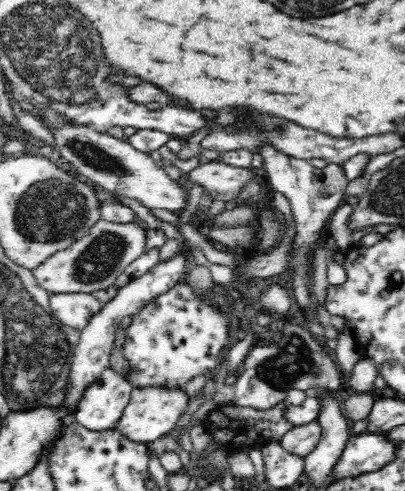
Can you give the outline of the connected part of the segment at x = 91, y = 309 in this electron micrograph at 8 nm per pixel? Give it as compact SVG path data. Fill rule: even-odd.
M50 293L48 301L53 314L62 323L79 328L98 313L110 300L102 301L93 293Z

